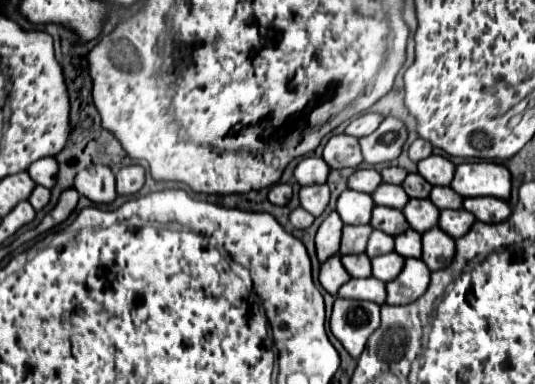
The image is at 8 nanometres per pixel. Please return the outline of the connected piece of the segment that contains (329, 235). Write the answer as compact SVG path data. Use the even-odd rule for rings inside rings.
M329 213L327 219L321 223L317 235L315 235L315 245L317 245L317 257L321 263L325 263L329 257L339 253L339 241L341 241L341 229L343 221L337 213Z

